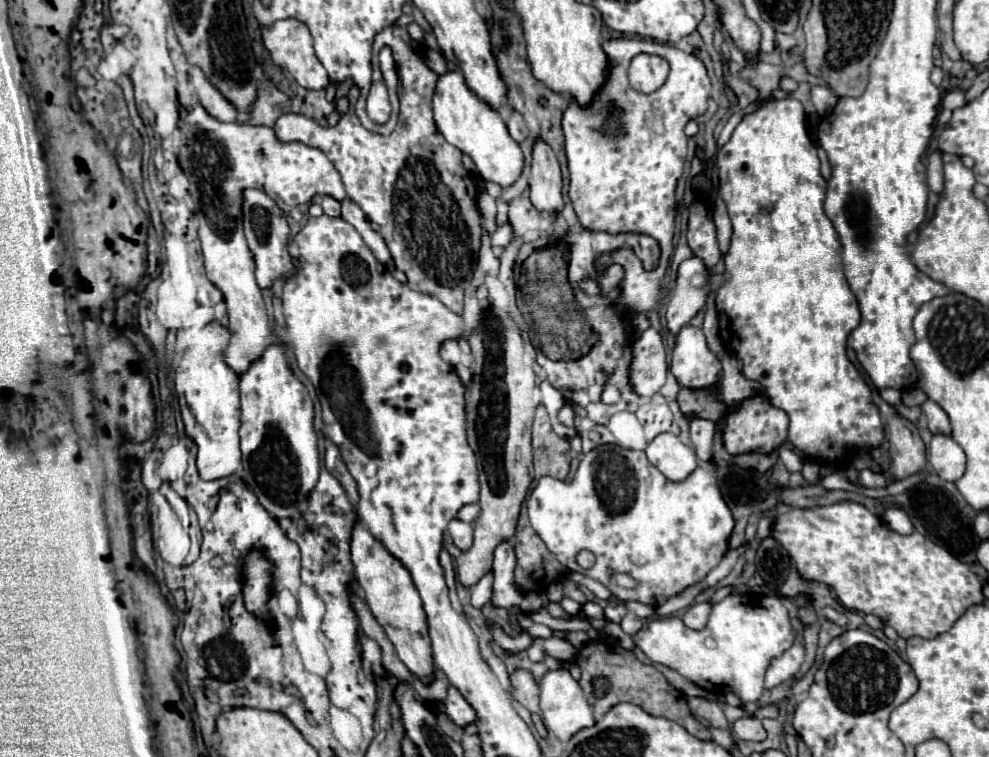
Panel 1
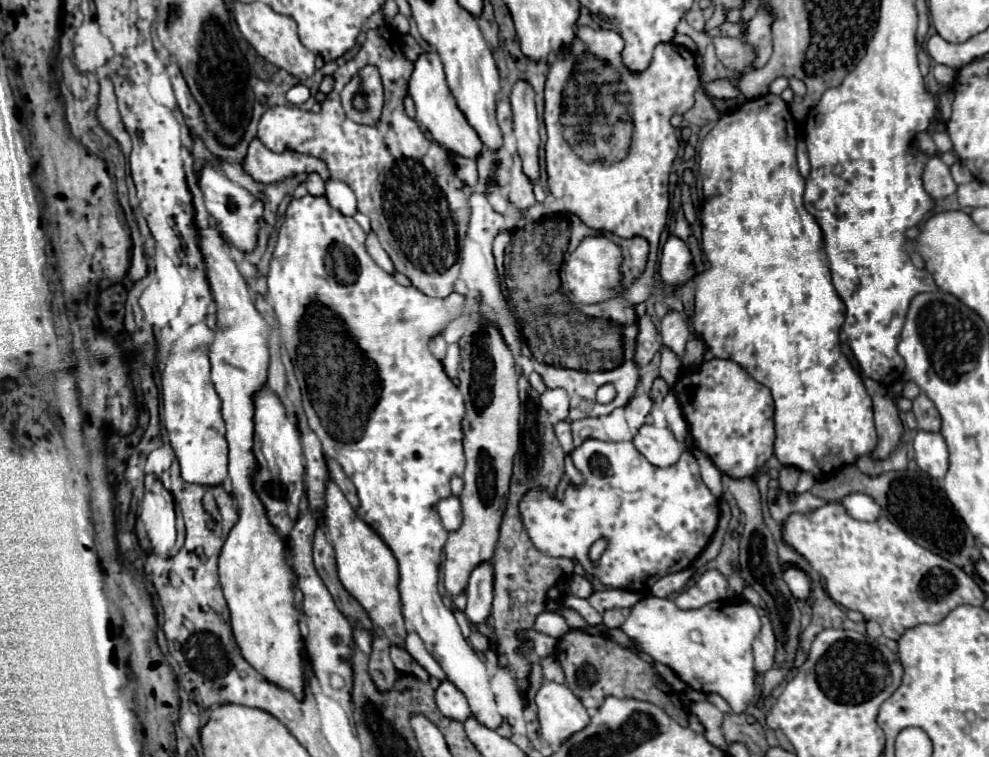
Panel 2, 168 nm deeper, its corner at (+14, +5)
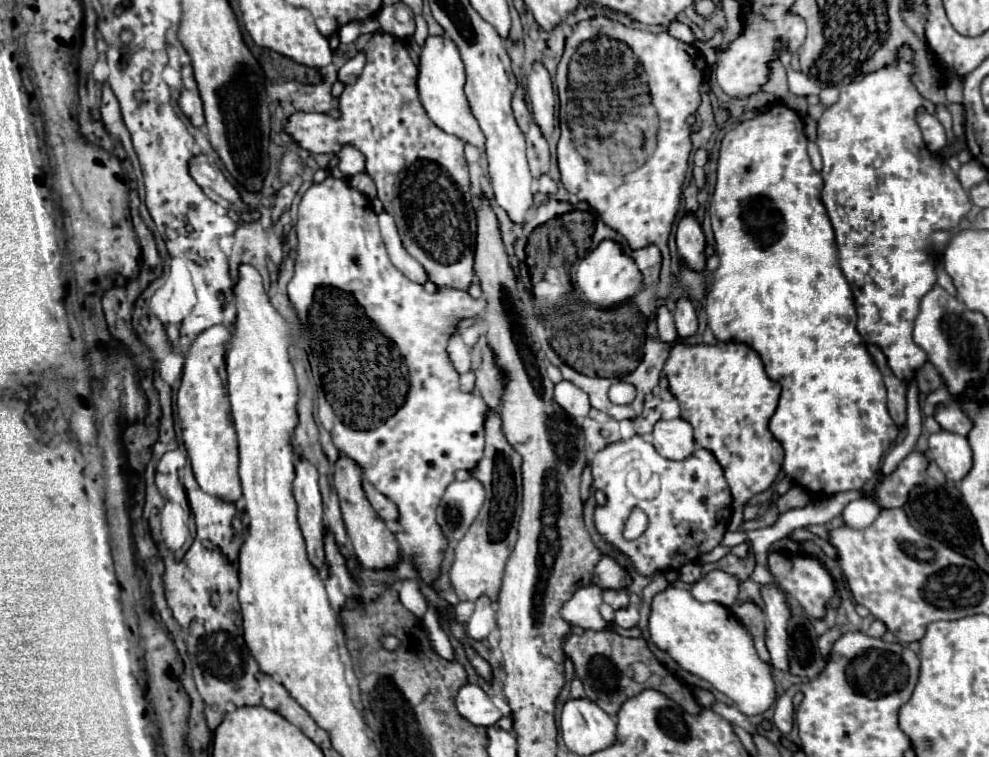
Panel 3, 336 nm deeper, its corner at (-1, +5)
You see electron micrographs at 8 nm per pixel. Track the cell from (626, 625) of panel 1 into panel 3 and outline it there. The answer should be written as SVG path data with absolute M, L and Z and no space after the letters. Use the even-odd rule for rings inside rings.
M627 605L615 613L615 625L623 629L631 629L639 623L639 611L633 605Z

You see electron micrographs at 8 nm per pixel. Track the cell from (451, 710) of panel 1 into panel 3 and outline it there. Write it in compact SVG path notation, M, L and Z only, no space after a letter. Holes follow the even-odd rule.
M463 685L457 693L457 711L473 725L491 727L501 719L501 711L479 685Z

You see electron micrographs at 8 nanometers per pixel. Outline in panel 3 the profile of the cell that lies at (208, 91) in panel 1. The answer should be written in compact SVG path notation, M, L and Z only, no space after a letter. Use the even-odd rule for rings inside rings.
M185 65L181 69L181 77L183 77L183 89L177 103L181 111L185 113L185 117L191 121L191 125L201 127L205 123L205 117L203 117L203 103L201 103L201 97L193 79L193 67Z

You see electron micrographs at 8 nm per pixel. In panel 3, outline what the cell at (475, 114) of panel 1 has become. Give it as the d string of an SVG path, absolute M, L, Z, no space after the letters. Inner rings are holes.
M429 35L425 39L425 45L423 45L421 57L419 57L417 89L419 89L421 103L427 111L427 115L431 117L431 121L435 125L439 125L443 131L447 131L475 147L483 147L485 145L483 133L479 129L477 119L473 117L473 113L469 109L467 97L463 93L463 85L465 85L465 69L463 69L463 61L459 57L457 45L445 35Z

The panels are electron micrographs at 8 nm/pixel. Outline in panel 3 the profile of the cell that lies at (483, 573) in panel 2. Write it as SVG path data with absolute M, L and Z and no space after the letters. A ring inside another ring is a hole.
M479 597L475 601L475 611L467 623L467 635L473 641L483 641L489 631L493 631L497 627L495 623L495 609L493 603L489 601L489 597Z

